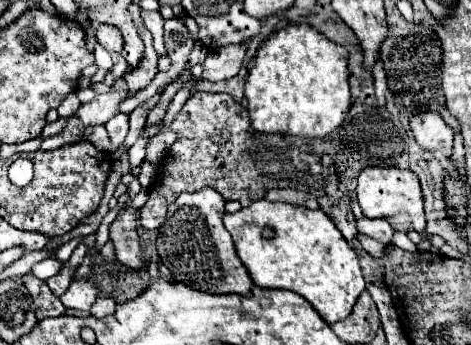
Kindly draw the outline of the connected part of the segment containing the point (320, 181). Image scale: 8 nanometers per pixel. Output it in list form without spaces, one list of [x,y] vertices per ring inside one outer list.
[[[194,93],[184,103],[170,129],[178,137],[158,165],[158,175],[150,187],[150,199],[138,211],[144,229],[158,229],[168,205],[184,191],[194,193],[202,187],[214,187],[226,201],[240,201],[242,207],[248,207],[274,187],[292,187],[314,195],[320,209],[332,217],[342,235],[346,239],[356,239],[356,219],[350,209],[346,181],[340,177],[334,153],[322,155],[322,147],[330,145],[328,141],[258,133],[250,127],[248,111],[226,93]]]

